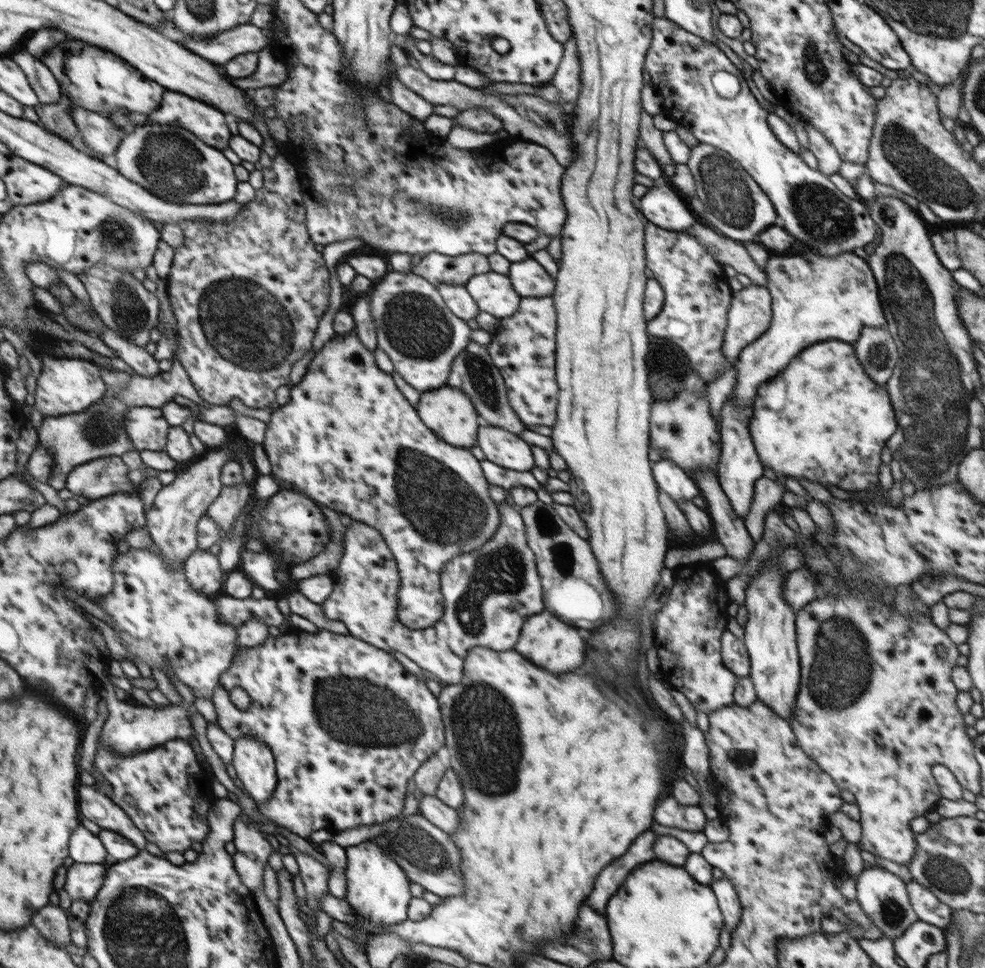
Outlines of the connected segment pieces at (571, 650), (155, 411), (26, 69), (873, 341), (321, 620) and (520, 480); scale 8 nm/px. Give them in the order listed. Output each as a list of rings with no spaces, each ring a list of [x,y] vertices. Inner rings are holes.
[[[542,610],[542,613],[530,616],[523,625],[520,633],[520,640],[515,644],[514,650],[519,652],[536,666],[552,672],[552,674],[562,674],[562,672],[572,672],[576,670],[585,654],[585,633],[572,627],[556,618],[552,613]]]
[[[151,406],[131,407],[125,412],[126,432],[130,434],[130,440],[134,442],[136,450],[164,451],[167,443],[167,436],[170,430],[170,424],[163,417],[161,408],[152,408]]]
[[[22,49],[13,52],[10,58],[24,72],[40,104],[53,104],[60,101],[60,84],[42,61]]]
[[[865,326],[852,345],[862,368],[878,384],[884,384],[892,376],[894,366],[901,359],[897,344],[886,327]]]
[[[294,592],[294,594],[288,598],[288,604],[291,613],[314,623],[319,630],[348,635],[348,630],[342,622],[327,620],[326,617],[324,617],[321,605],[310,602],[310,600],[300,592]]]
[[[486,459],[481,461],[481,467],[489,484],[501,486],[508,491],[520,485],[535,491],[541,487],[541,484],[538,483],[534,475],[532,475],[531,470],[514,472],[513,470],[502,468],[502,466],[498,466]]]

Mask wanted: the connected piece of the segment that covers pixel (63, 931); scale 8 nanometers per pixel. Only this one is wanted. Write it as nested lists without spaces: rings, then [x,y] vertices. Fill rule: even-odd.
[[[59,904],[46,906],[46,910],[42,910],[42,914],[38,914],[38,922],[34,922],[33,925],[40,930],[44,938],[56,943],[58,947],[72,942],[67,911],[62,909]]]

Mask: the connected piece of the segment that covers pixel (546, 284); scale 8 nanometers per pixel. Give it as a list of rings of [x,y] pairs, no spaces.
[[[533,256],[511,263],[507,275],[514,290],[522,297],[547,297],[555,291],[554,279]]]

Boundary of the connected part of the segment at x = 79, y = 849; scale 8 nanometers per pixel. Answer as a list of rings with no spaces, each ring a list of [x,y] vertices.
[[[78,826],[78,834],[70,838],[70,858],[79,863],[94,864],[103,863],[110,857],[98,835]]]

